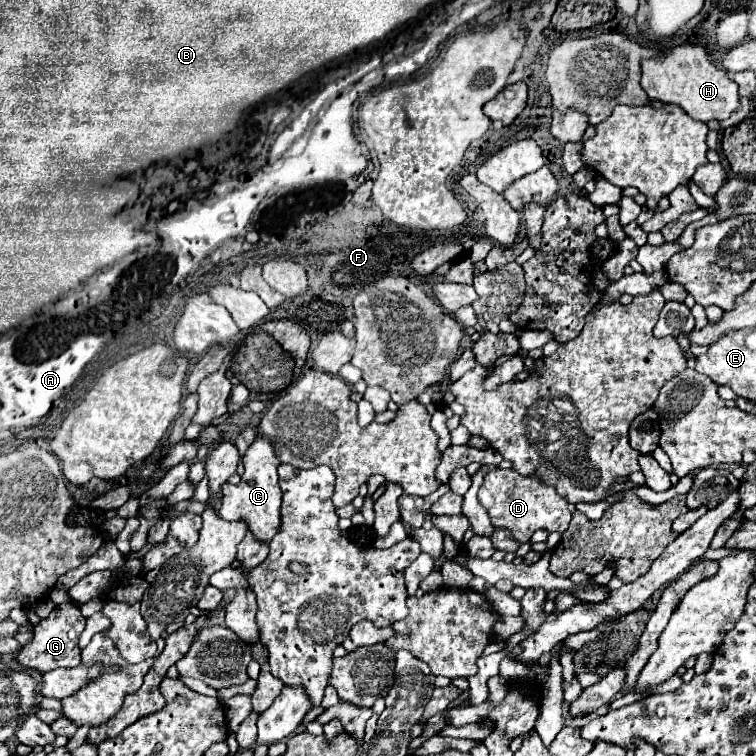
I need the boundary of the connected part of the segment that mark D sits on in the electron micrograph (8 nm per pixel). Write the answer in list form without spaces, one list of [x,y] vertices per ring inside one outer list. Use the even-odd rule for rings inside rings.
[[[492,470],[492,472],[488,472],[488,474],[484,476],[484,484],[482,484],[480,492],[478,492],[478,500],[480,500],[480,504],[486,508],[486,512],[488,512],[488,516],[490,516],[490,522],[492,522],[494,526],[512,530],[512,536],[514,536],[520,544],[522,544],[522,542],[528,542],[530,536],[532,536],[538,528],[544,528],[544,530],[548,530],[548,532],[564,532],[564,530],[568,528],[568,524],[570,524],[570,518],[572,518],[572,514],[570,514],[570,510],[568,510],[566,498],[558,496],[552,486],[542,484],[542,482],[540,482],[538,478],[534,478],[534,476],[526,476],[526,478],[524,478],[524,476],[520,476],[516,470]]]

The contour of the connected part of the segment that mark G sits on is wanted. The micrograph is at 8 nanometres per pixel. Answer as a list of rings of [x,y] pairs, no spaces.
[[[72,602],[68,604],[60,604],[56,606],[48,618],[40,620],[40,624],[36,624],[34,628],[34,640],[30,644],[26,644],[20,654],[18,654],[18,662],[24,668],[34,668],[40,670],[42,674],[54,668],[74,668],[80,664],[80,648],[78,648],[78,638],[84,630],[86,618],[82,616],[80,608]]]

